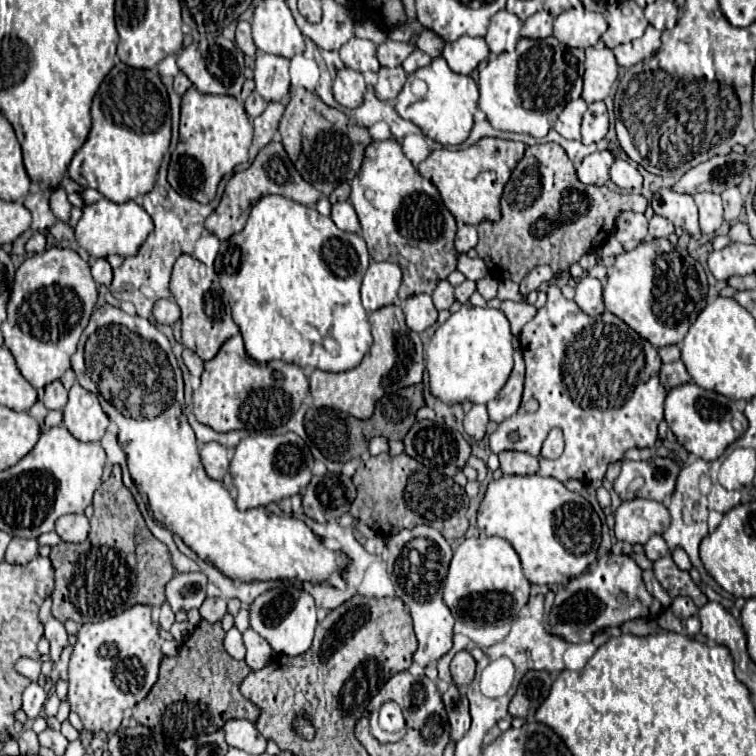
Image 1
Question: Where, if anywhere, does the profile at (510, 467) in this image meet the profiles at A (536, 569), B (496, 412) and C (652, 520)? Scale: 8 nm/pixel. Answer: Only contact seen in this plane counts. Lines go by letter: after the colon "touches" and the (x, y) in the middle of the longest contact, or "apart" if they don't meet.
A: touches (520, 474)
B: apart
C: apart

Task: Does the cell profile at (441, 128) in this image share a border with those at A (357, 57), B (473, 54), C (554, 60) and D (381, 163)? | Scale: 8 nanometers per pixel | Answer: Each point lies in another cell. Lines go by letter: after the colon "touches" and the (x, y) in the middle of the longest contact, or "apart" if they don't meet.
A: apart
B: touches (452, 69)
C: touches (478, 98)
D: apart

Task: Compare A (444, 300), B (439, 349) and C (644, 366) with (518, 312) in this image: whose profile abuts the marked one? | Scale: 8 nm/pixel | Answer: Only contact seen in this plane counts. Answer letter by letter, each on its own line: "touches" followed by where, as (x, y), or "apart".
A: apart
B: touches (508, 322)
C: touches (527, 321)

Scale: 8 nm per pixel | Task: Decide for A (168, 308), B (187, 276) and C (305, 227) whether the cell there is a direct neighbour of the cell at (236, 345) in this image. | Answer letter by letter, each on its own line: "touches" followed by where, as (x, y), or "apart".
A: apart
B: touches (220, 347)
C: touches (270, 360)

